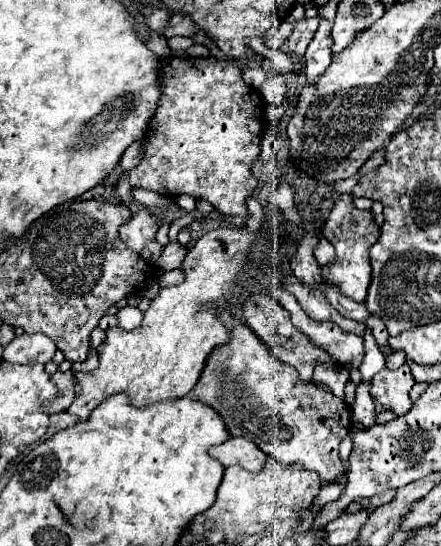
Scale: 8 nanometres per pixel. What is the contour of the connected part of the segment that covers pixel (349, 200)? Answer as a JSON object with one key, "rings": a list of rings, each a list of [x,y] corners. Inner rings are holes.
{"rings":[[[341,194],[327,218],[327,222],[321,228],[323,236],[333,244],[337,258],[331,264],[321,266],[321,276],[327,278],[329,282],[335,282],[339,290],[355,300],[355,302],[365,302],[367,290],[371,284],[371,264],[369,264],[369,248],[377,242],[381,230],[373,222],[373,214],[369,210],[359,210],[353,204],[353,194]]]}

